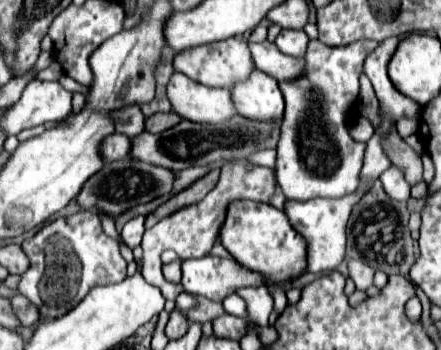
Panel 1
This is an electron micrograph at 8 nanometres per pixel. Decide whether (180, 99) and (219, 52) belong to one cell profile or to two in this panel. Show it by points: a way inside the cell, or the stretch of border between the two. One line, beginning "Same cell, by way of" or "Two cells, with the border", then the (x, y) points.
Two cells, with the border (176, 71), (205, 86), (231, 89)

